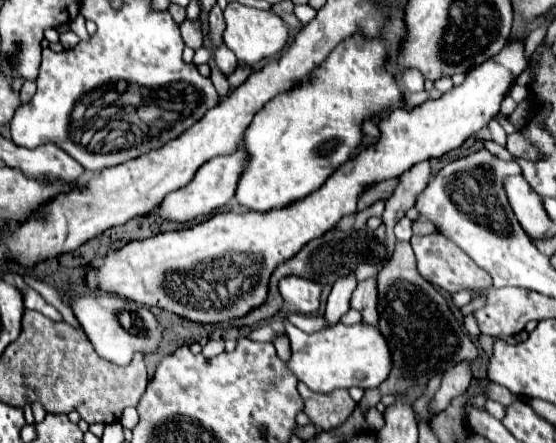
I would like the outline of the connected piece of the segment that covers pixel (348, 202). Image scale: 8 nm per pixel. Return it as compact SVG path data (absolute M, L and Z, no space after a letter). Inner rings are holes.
M515 39L501 49L501 53L489 57L489 61L477 65L477 69L471 69L465 77L465 81L459 87L453 87L447 91L441 99L431 99L411 111L393 111L391 117L385 117L379 123L381 137L375 145L369 145L363 149L357 157L341 165L317 191L309 193L309 197L295 201L289 205L289 209L271 209L269 213L257 213L257 211L245 211L241 213L219 213L211 217L205 223L193 225L191 229L181 231L169 231L159 233L145 241L131 241L121 251L109 253L99 269L89 271L87 285L99 287L107 293L121 295L125 299L131 299L139 305L149 307L161 307L171 313L177 313L179 317L185 317L195 323L229 323L237 317L243 317L251 309L259 307L267 299L267 283L275 267L289 257L295 257L303 245L307 245L311 239L317 239L331 231L341 217L355 213L357 199L361 193L371 189L373 185L401 177L409 167L427 161L443 157L445 153L461 147L465 139L469 139L473 133L483 129L497 113L503 97L509 93L509 87L515 83L519 73L523 73L527 67L525 57L525 41Z

